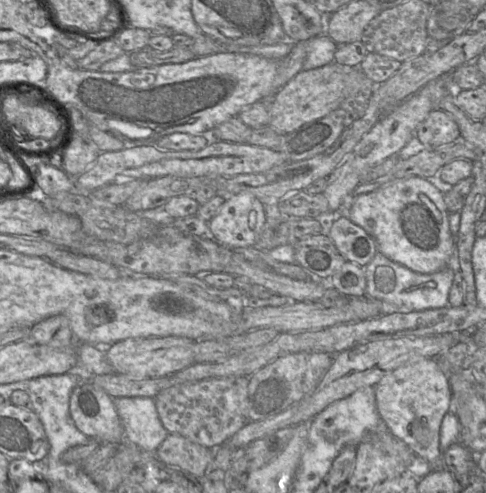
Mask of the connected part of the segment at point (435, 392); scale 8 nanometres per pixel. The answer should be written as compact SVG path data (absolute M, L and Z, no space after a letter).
M415 359L386 374L374 387L379 417L389 431L402 440L417 456L428 462L433 471L446 469L440 452L440 428L443 417L452 408L452 391L449 376L440 368L436 359Z

